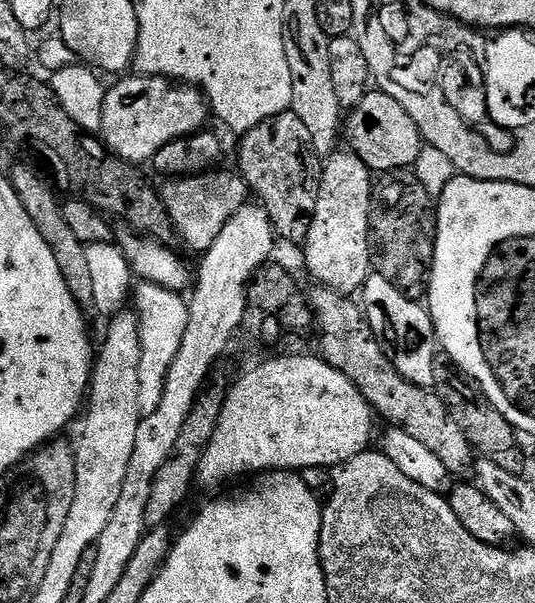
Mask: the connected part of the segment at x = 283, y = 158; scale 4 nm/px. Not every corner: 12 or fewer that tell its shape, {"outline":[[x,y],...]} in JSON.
{"outline":[[293,110],[240,136],[237,167],[274,232],[304,244],[321,184]]}

